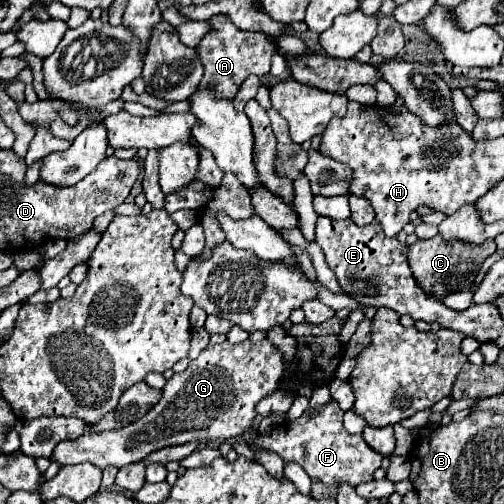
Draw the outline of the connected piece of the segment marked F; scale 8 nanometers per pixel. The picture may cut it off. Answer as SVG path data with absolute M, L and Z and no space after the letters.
M332 399L326 405L318 407L316 411L306 409L302 417L298 417L292 423L282 423L274 427L266 435L258 435L256 441L250 445L254 453L270 451L280 455L286 463L300 465L314 481L320 481L324 485L360 485L364 481L372 481L372 473L380 467L384 455L378 455L378 451L370 449L368 443L362 439L362 435L350 435L342 425L344 411L340 405Z

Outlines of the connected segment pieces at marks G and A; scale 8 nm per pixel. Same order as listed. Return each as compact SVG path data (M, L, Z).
M228 341L220 343L220 345L208 345L198 359L190 361L188 369L182 373L174 373L164 389L162 389L162 399L136 423L130 423L122 429L112 429L112 431L102 431L102 433L92 433L86 431L86 435L78 437L78 439L66 439L62 443L56 445L52 459L56 459L60 465L76 465L76 463L94 463L96 467L104 469L108 465L114 467L126 467L132 463L142 461L146 455L150 455L152 451L170 447L170 445L182 445L182 443L190 443L190 441L226 441L232 437L240 437L248 431L252 431L254 419L256 419L256 405L264 399L270 397L280 381L282 381L282 371L284 369L284 361L282 361L282 353L268 341L244 341L240 345L232 345Z
M214 15L208 23L214 23L214 31L210 31L210 35L206 35L206 39L198 45L200 61L204 63L204 81L200 87L210 87L216 99L234 99L248 75L264 75L270 71L274 41L266 33L242 31L234 27L226 15Z

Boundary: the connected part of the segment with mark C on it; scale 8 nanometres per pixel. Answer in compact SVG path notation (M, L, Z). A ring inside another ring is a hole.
M436 235L432 239L418 239L414 245L410 245L408 263L414 279L422 285L422 289L430 295L436 295L436 299L440 299L440 295L446 295L450 291L454 293L454 291L468 289L480 269L480 263L486 257L490 257L494 251L496 251L494 239L488 239L486 243L480 243L480 245L470 245L470 243L458 243L458 241L442 243L442 237Z

